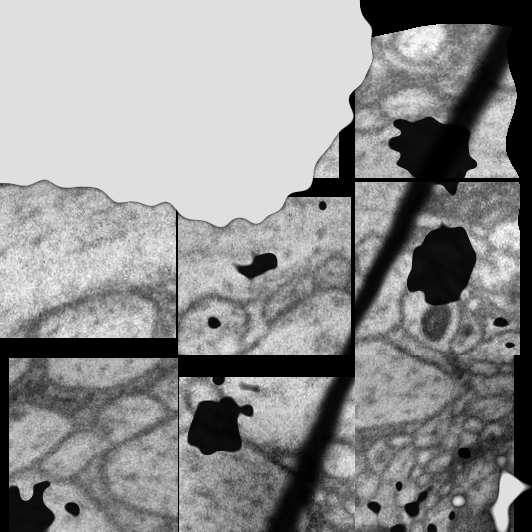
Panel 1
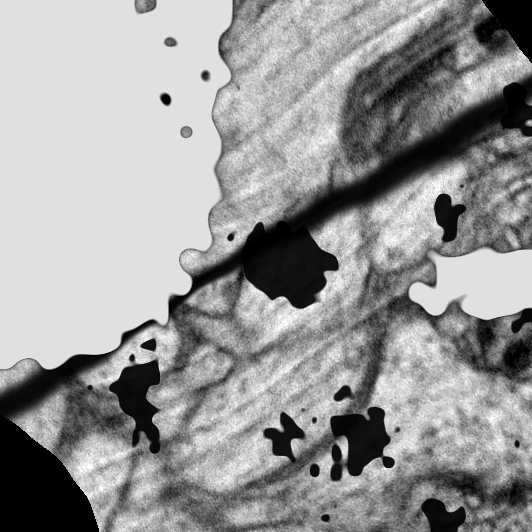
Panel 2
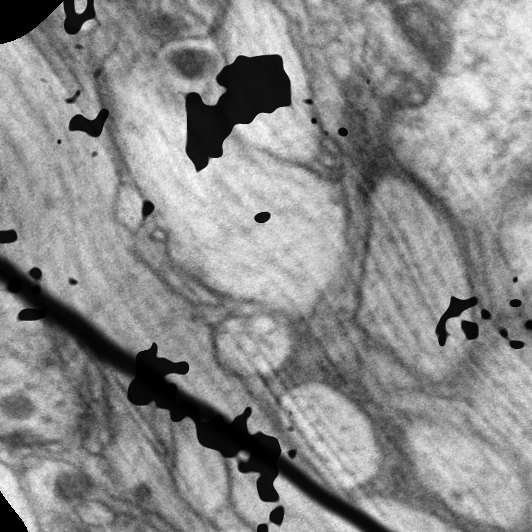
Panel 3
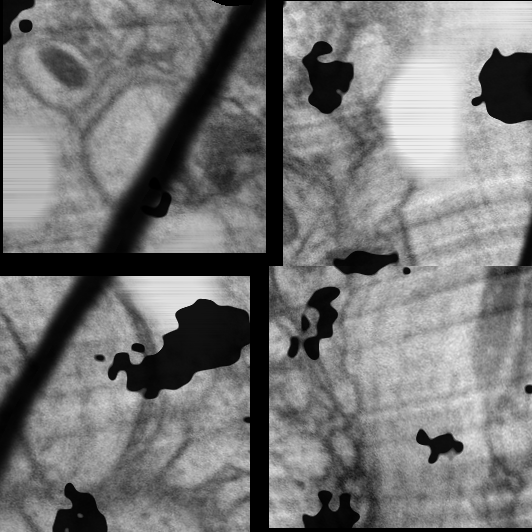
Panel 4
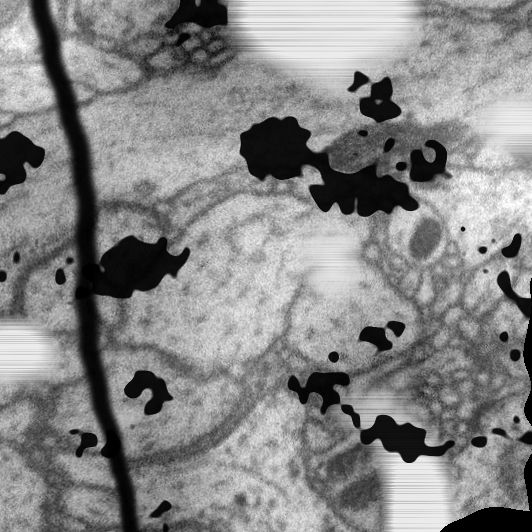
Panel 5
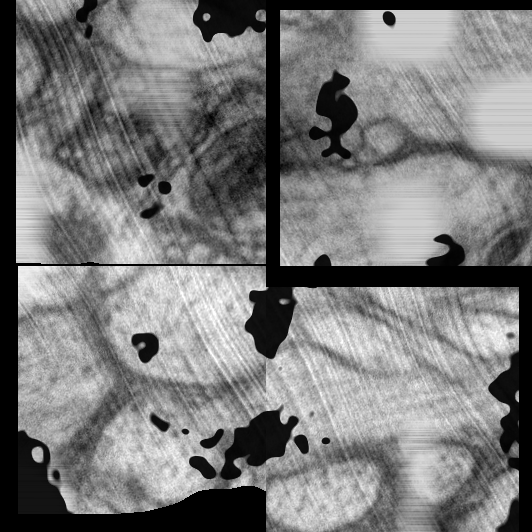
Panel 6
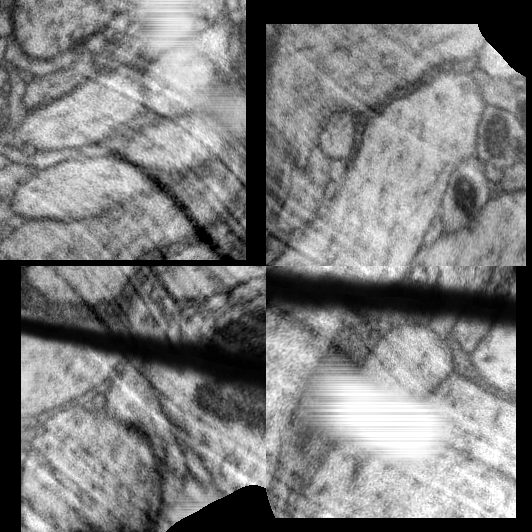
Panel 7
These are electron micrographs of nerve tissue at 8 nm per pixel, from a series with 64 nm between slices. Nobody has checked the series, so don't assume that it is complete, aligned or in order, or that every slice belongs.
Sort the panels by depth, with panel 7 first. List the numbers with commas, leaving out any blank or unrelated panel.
7, 6, 3, 1, 4, 2, 5

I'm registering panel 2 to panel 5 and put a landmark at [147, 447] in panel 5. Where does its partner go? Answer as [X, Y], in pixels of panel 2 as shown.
[302, 444]

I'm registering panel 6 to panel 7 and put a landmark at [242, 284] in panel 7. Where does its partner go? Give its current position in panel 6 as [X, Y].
[168, 68]

